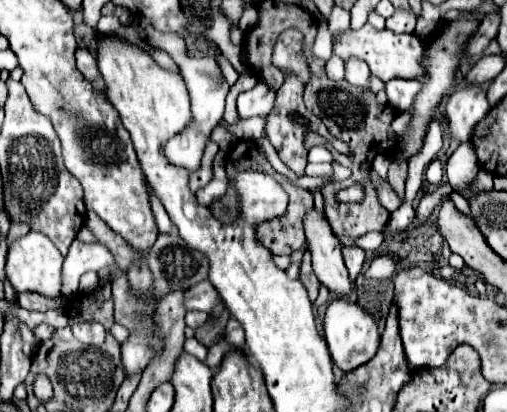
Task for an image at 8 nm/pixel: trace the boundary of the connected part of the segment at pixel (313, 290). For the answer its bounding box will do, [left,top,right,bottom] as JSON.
[299,250,320,302]

